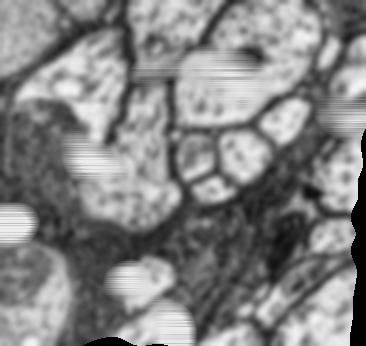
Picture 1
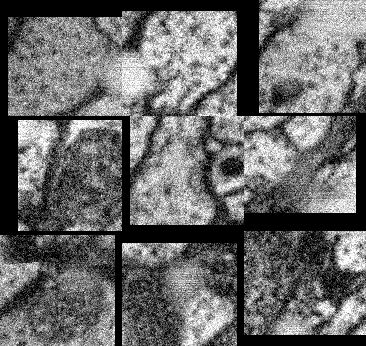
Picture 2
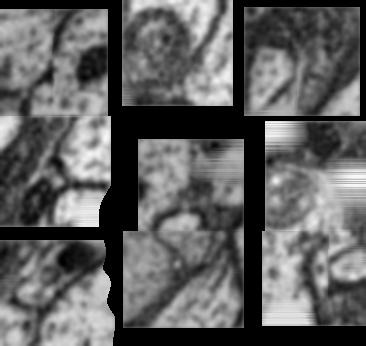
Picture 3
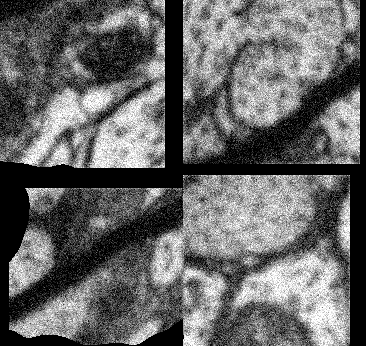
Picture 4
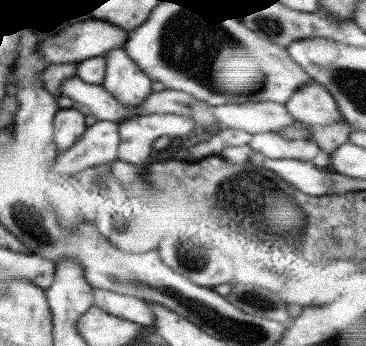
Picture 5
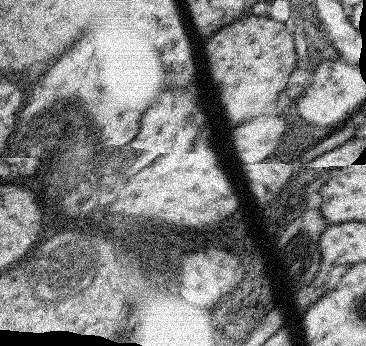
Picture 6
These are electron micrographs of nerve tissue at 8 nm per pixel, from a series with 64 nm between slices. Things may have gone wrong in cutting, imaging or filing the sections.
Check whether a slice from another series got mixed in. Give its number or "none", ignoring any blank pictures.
5

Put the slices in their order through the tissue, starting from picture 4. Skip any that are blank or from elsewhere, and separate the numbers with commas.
4, 6, 2, 1, 3

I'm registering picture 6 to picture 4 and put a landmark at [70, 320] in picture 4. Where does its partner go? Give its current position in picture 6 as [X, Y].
[105, 326]

